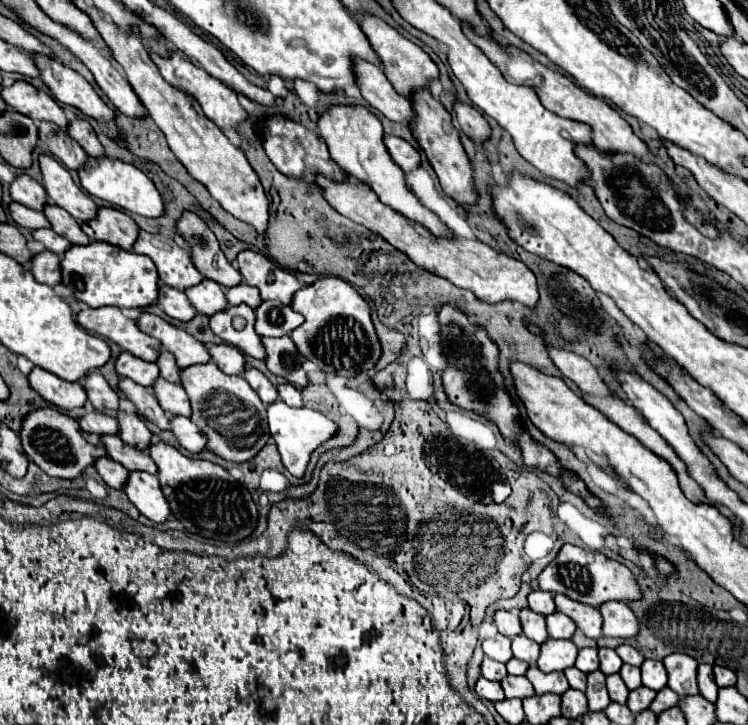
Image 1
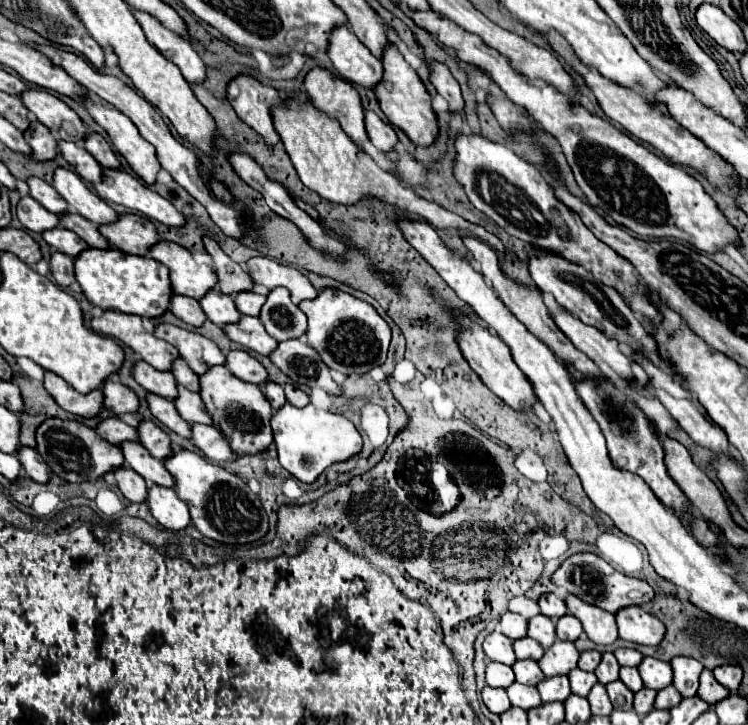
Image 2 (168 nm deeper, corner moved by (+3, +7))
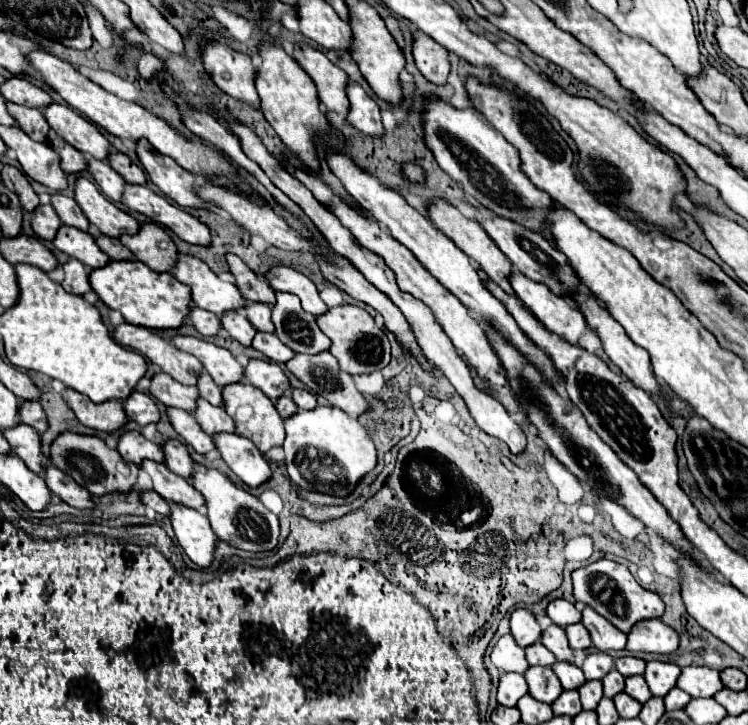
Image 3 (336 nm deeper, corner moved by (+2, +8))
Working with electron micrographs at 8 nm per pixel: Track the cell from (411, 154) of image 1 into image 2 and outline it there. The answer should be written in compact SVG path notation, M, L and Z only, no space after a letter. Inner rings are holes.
M365 111L365 129L367 129L367 137L369 141L383 153L391 151L397 143L397 135L391 129L389 123L381 121L377 113L373 111Z

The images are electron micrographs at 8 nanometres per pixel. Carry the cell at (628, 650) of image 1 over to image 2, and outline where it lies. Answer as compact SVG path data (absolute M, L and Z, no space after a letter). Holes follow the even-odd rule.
M617 649L615 657L617 657L619 665L623 665L623 667L637 667L643 659L643 655L635 649Z

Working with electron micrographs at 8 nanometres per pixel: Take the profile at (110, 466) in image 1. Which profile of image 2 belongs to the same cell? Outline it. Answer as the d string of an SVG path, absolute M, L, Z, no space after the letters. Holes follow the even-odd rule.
M123 467L123 469L115 469L115 479L117 479L119 491L131 503L145 503L147 501L147 483L139 473L135 473L129 467Z

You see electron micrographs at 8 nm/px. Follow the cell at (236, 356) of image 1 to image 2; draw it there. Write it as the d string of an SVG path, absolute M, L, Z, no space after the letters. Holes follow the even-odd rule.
M231 351L227 355L227 363L225 365L241 381L255 383L255 385L263 385L263 383L269 381L267 369L257 359L253 359L247 351Z

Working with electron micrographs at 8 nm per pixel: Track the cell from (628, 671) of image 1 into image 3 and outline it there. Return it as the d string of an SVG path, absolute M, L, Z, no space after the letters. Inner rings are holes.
M628 676L626 678L626 688L624 688L634 700L638 700L640 704L644 704L652 694L646 686L646 680L642 676Z

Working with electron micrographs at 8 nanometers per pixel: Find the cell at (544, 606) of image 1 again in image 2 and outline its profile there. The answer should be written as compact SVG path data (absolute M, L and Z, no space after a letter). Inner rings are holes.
M555 593L543 595L543 597L539 599L539 607L541 607L541 613L547 615L547 617L551 617L551 619L561 619L563 615L569 613L565 601L563 601L559 595L555 595Z

